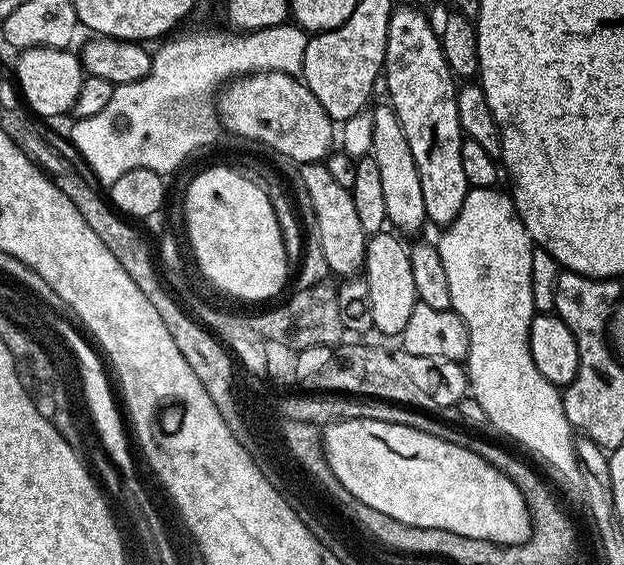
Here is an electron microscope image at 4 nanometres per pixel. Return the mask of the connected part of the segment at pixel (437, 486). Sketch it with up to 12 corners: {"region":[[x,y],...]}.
{"region":[[384,420],[332,422],[356,500],[416,528],[518,545],[520,488],[471,447]]}

